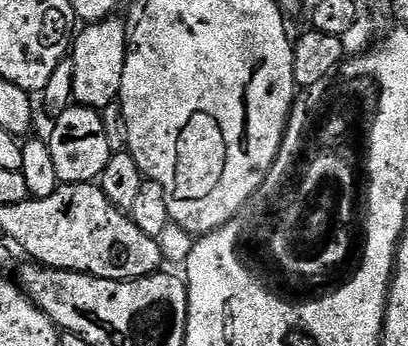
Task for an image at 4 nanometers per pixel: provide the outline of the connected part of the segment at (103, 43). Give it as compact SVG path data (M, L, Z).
M119 17L86 24L74 36L69 52L69 67L71 63L71 91L75 94L74 102L78 106L104 109L118 100L121 77L125 73L128 42L129 27Z

